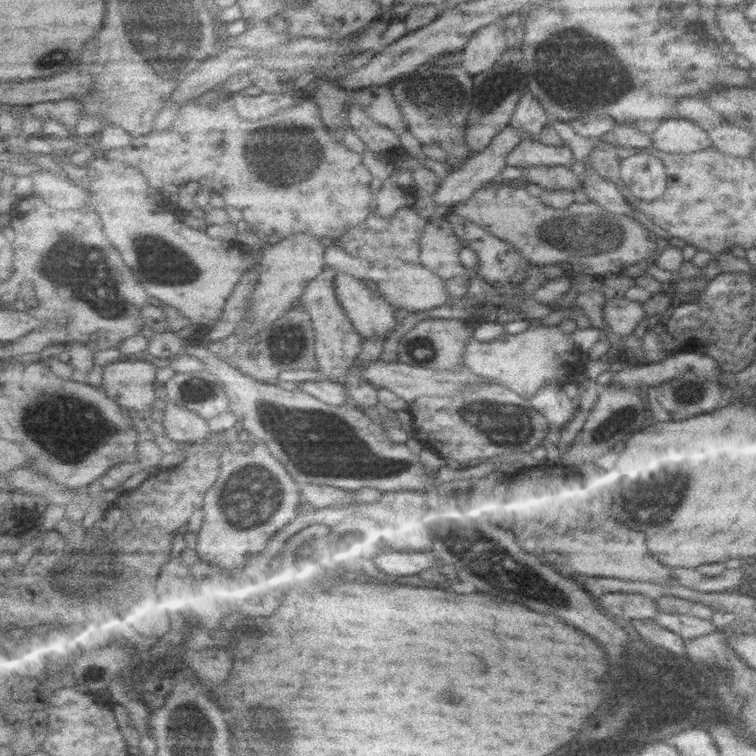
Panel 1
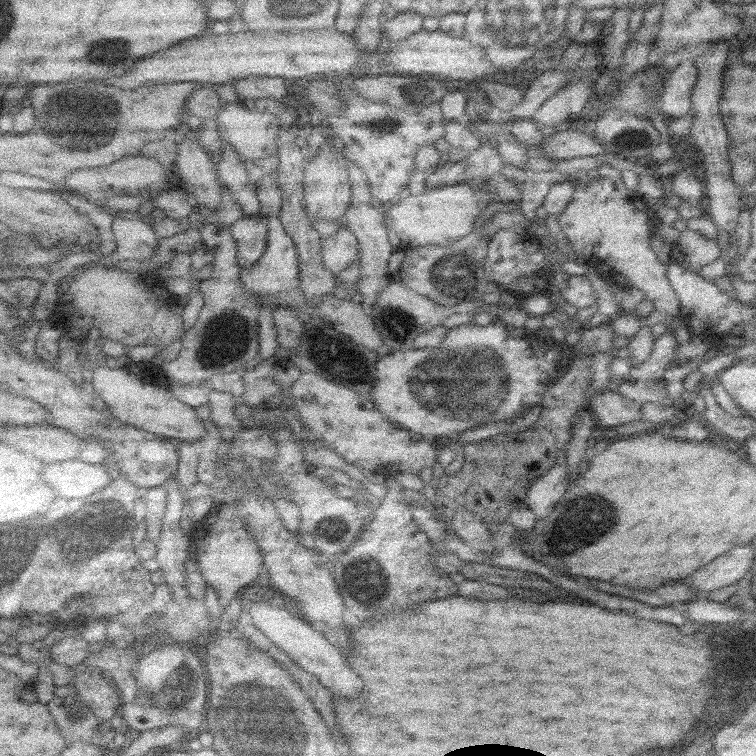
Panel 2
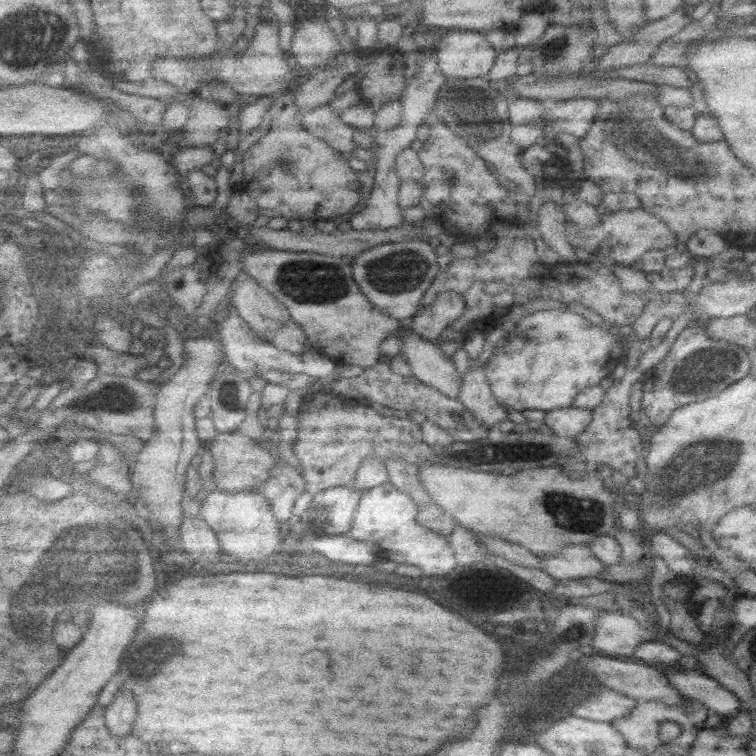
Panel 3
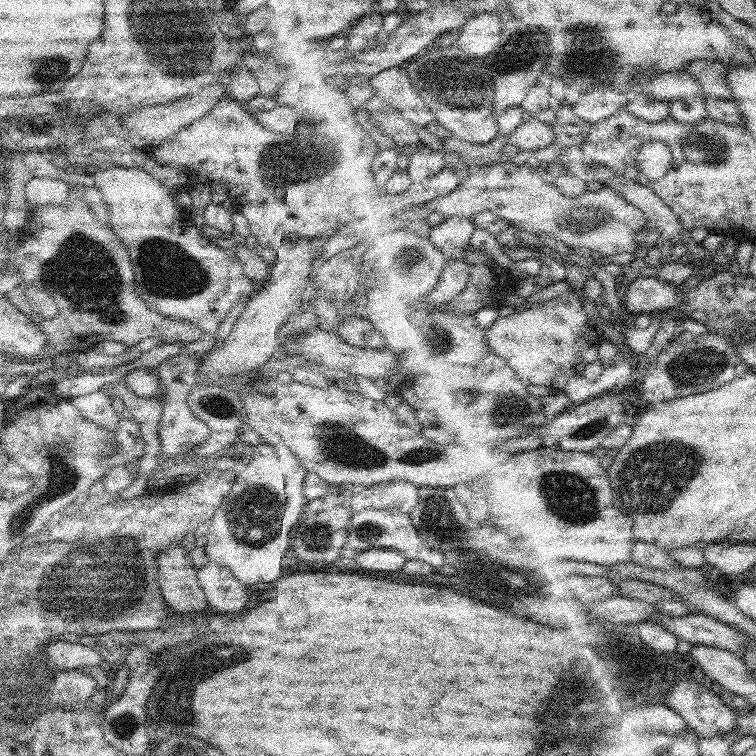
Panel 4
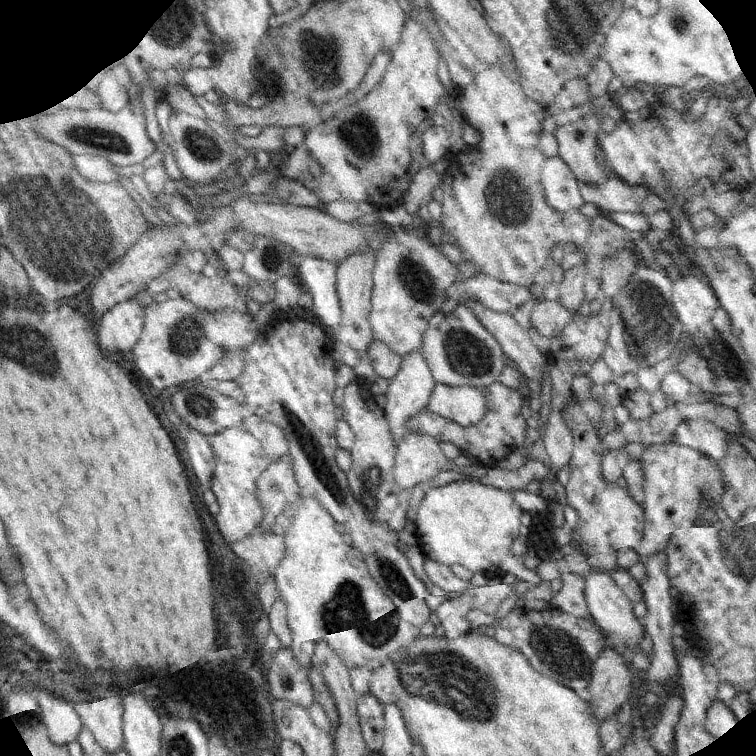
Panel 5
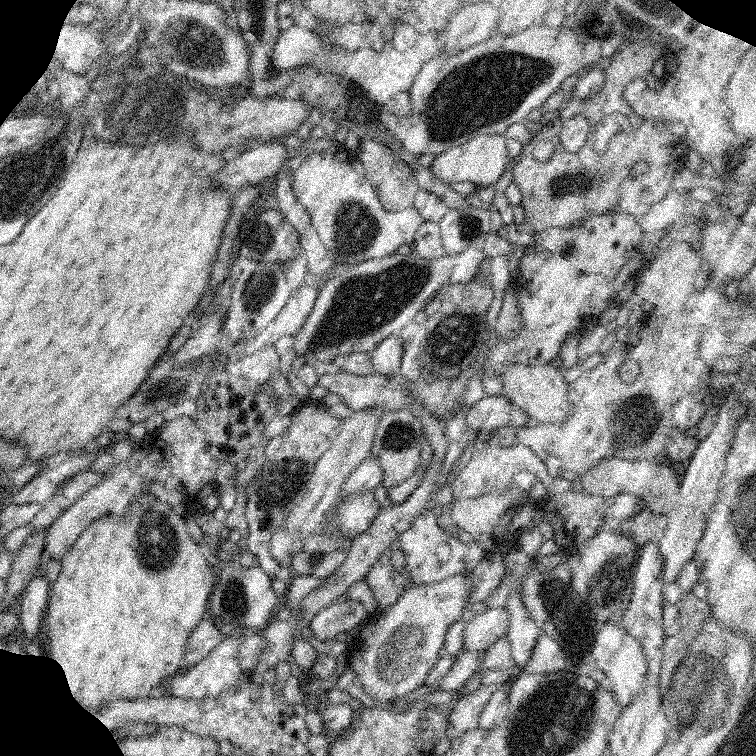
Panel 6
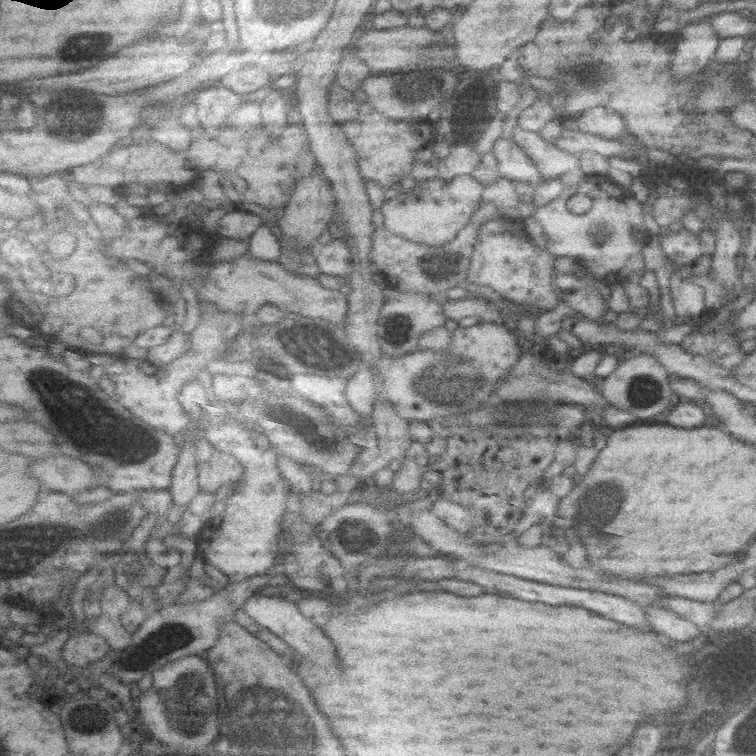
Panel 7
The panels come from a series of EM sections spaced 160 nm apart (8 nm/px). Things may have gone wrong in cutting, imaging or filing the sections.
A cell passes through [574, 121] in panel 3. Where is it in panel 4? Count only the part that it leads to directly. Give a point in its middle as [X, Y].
[604, 101]

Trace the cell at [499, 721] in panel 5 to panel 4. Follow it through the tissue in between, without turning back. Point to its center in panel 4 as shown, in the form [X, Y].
[731, 463]

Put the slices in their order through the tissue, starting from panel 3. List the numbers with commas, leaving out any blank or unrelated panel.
3, 5, 4, 1, 6, 7, 2

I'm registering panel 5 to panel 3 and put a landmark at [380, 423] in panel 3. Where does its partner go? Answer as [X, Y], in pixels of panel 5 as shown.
[326, 407]

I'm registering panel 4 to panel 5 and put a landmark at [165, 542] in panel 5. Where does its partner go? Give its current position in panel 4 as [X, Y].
[419, 626]

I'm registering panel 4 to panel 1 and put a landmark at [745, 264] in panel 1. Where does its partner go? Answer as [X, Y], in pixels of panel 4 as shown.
[752, 246]

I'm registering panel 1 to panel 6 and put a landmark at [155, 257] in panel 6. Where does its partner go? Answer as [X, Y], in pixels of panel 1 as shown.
[394, 642]

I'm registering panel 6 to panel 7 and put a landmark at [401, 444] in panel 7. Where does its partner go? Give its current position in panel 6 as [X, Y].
[312, 379]

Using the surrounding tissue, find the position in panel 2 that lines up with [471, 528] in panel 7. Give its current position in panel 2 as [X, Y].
[461, 525]

